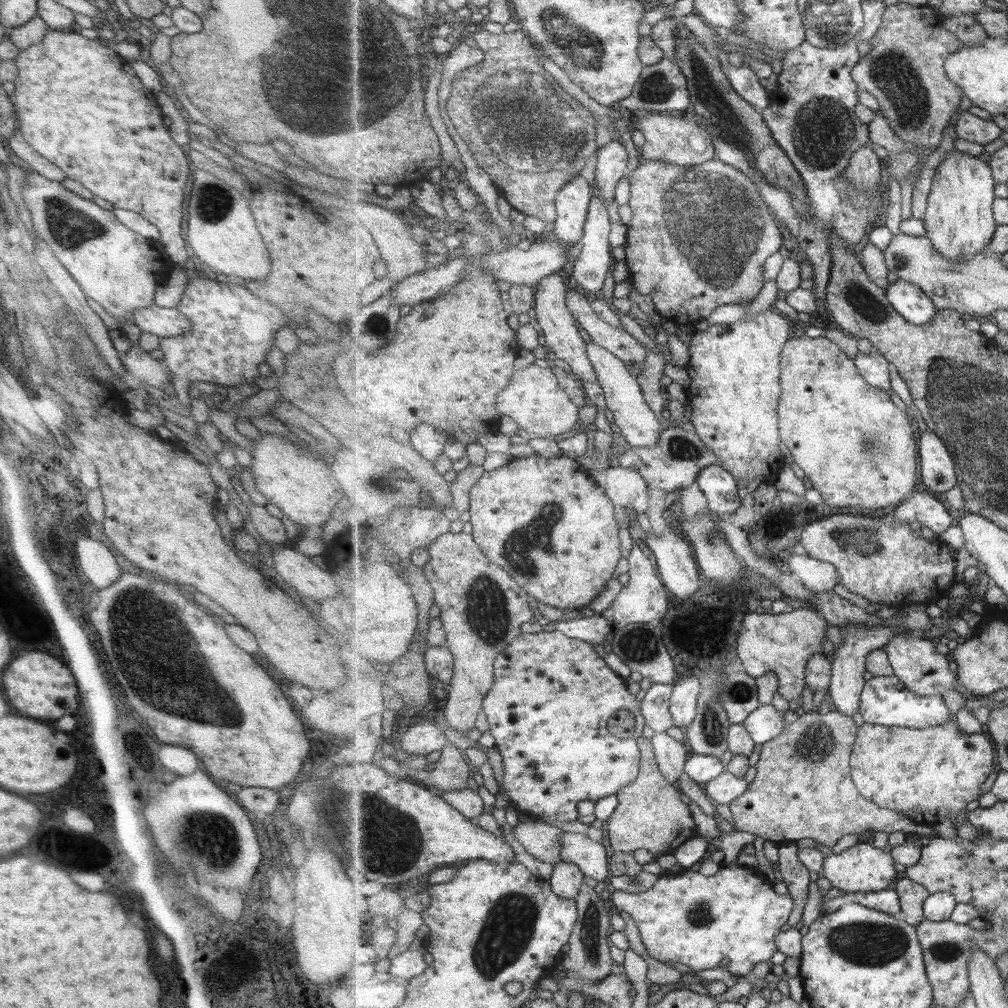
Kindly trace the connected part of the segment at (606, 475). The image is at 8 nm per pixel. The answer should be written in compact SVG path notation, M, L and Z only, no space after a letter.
M614 464L607 470L590 470L590 478L603 489L611 502L631 512L647 510L647 483L639 472Z

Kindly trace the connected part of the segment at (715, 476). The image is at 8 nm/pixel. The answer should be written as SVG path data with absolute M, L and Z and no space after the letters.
M711 464L701 470L698 483L707 497L712 512L728 517L732 512L737 512L742 505L737 479L721 464Z

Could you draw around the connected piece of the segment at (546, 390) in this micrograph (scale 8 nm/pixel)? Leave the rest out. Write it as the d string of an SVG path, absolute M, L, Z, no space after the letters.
M533 365L516 370L511 377L511 384L499 393L499 410L503 417L511 416L517 420L522 431L521 439L567 437L573 433L579 422L579 407L569 400L569 396L557 382L557 376L549 367Z

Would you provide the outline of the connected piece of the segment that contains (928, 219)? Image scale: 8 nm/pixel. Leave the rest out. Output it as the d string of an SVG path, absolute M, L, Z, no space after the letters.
M953 149L936 169L924 222L925 235L945 257L960 263L988 251L998 229L994 216L995 177L988 162Z

